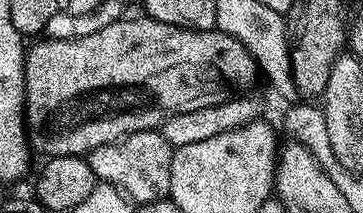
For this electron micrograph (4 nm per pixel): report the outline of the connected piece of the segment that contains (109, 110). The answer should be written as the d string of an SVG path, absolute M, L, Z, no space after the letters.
M123 17L117 19L112 25L104 25L96 33L88 33L88 37L79 39L69 39L60 41L59 39L39 38L29 44L26 51L26 64L24 65L24 85L26 86L26 105L24 108L24 118L26 121L26 137L30 141L31 148L38 151L42 157L53 157L55 155L80 155L86 157L90 151L97 146L117 143L125 139L127 135L132 135L137 131L153 131L161 128L168 117L179 115L180 113L192 113L196 109L205 107L215 107L217 103L223 102L231 94L230 87L246 87L253 81L254 75L259 74L258 64L240 45L240 41L231 35L219 31L190 31L187 27L173 27L164 25L160 21L149 17L142 19L129 19Z

